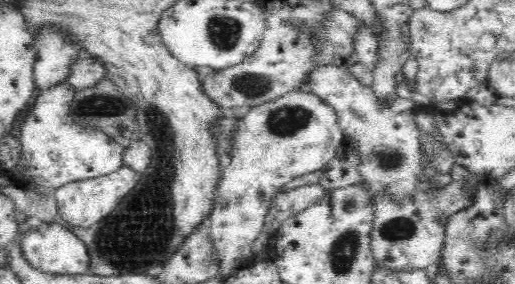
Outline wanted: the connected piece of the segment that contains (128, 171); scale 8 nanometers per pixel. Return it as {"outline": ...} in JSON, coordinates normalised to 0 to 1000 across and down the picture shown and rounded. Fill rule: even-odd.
{"outline":[[[252,581],[229,588],[212,616],[183,620],[181,630],[157,630],[126,644],[107,665],[103,680],[111,746],[126,778],[155,803],[171,803],[188,785],[196,768],[212,757],[235,701],[243,694],[270,644],[278,602],[266,599]]]}

